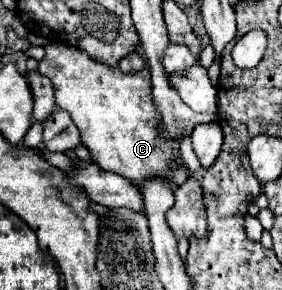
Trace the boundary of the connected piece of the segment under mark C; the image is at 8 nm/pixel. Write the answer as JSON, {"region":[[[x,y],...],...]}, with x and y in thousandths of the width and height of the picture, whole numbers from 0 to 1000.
{"region":[[[206,145],[163,152],[156,172],[163,172],[163,186],[142,207],[135,248],[184,276],[199,359],[255,400],[262,428],[277,434],[277,448],[291,462],[298,503],[319,510],[333,559],[355,579],[411,593],[411,600],[468,621],[489,641],[511,641],[511,621],[532,607],[596,614],[617,628],[617,641],[645,634],[674,607],[667,579],[638,552],[631,497],[582,490],[582,476],[560,462],[560,393],[539,359],[539,324],[532,324],[539,297],[532,297],[532,241],[525,234],[511,234],[504,248],[440,255],[426,234],[390,234],[376,221],[355,221],[355,214],[312,200],[298,179],[284,179],[255,159],[234,159],[234,152],[206,152]]]}

